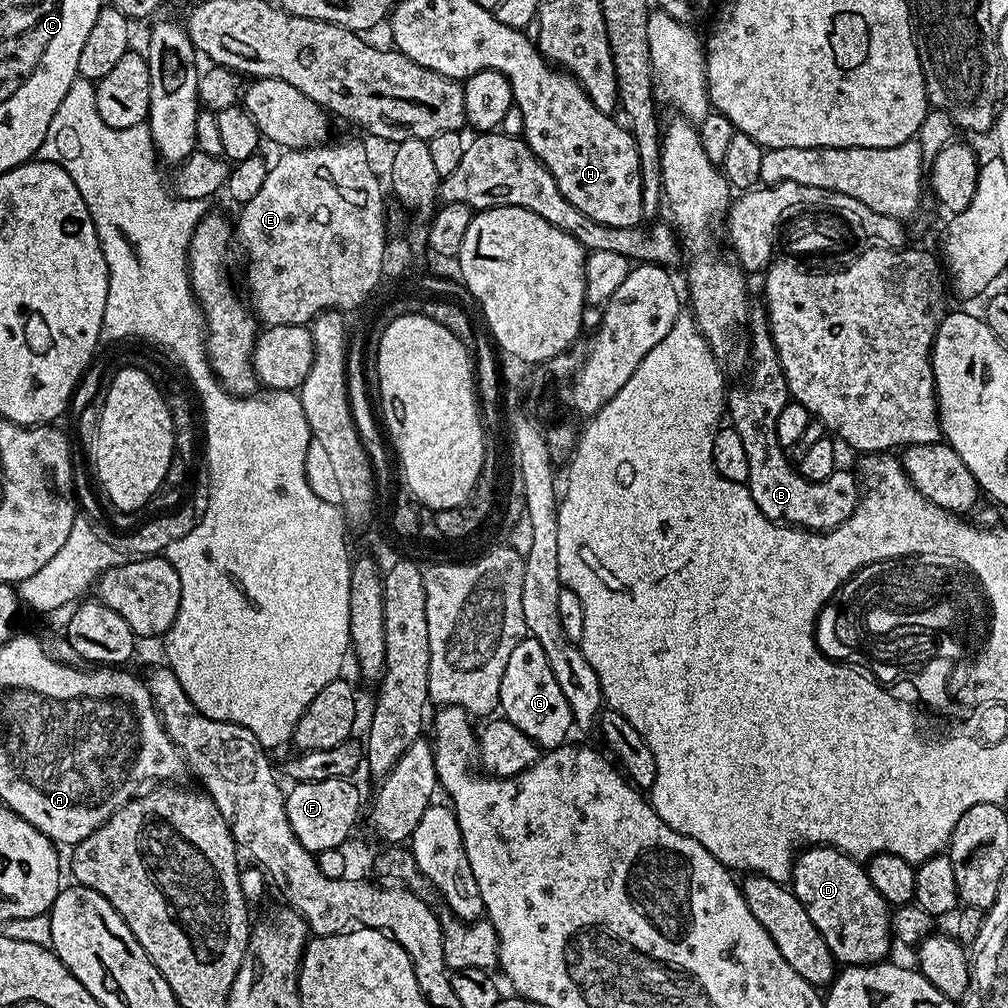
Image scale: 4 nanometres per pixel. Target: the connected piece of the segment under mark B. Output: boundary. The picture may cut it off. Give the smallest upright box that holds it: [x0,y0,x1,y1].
[726,307,862,532]

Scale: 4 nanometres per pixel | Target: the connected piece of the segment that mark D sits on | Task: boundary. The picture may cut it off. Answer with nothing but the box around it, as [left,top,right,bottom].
[790,847,894,965]

